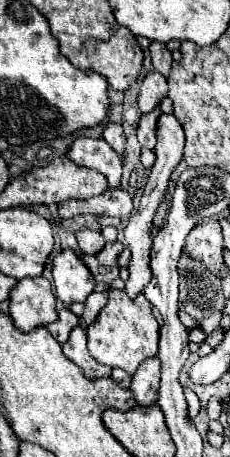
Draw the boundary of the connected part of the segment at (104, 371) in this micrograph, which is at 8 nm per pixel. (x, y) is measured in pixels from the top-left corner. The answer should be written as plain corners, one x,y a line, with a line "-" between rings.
78,327
78,329
72,329
70,333
70,339
62,345
64,349
64,355
68,359
72,359
88,379
98,379
98,377
108,377
110,375
110,369
106,365
100,365
96,363
96,359
88,353
88,345
86,345
86,329

